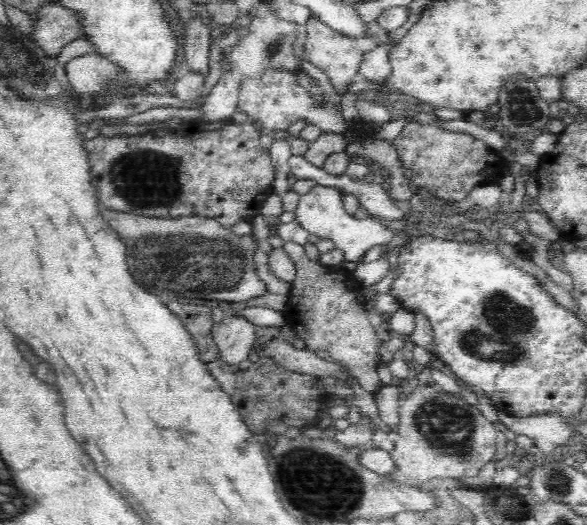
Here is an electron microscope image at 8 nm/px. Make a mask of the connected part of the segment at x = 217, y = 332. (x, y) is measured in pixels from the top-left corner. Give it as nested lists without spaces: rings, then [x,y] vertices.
[[[228,317],[213,324],[211,337],[218,356],[233,366],[248,359],[255,338],[255,326],[244,318]]]

